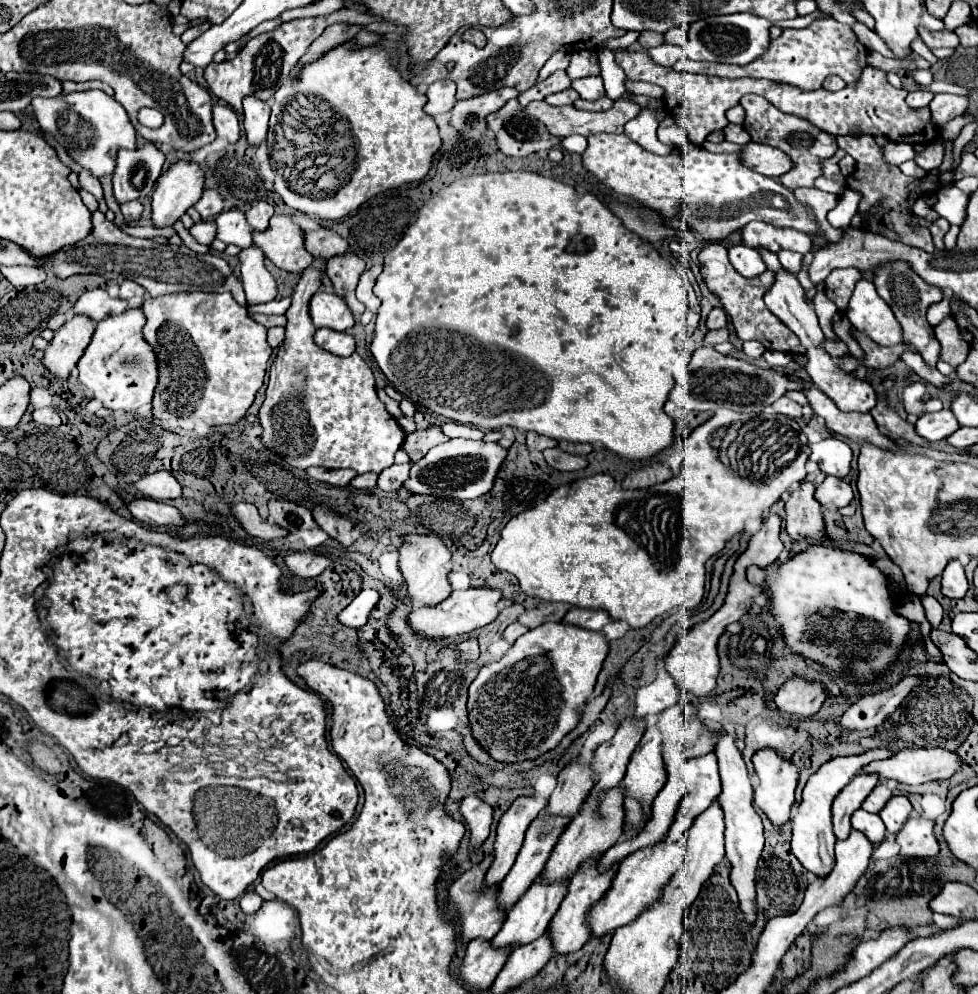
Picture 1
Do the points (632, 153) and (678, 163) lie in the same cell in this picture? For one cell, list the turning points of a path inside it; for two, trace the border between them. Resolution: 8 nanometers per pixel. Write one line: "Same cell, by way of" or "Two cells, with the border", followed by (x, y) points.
Same cell, by way of (666, 160)

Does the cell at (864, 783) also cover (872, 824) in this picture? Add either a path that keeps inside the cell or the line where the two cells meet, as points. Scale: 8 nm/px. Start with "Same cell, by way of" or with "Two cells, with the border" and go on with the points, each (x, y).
Two cells, with the border (852, 830), (850, 823), (851, 816), (857, 810), (859, 810), (859, 808), (861, 808)

